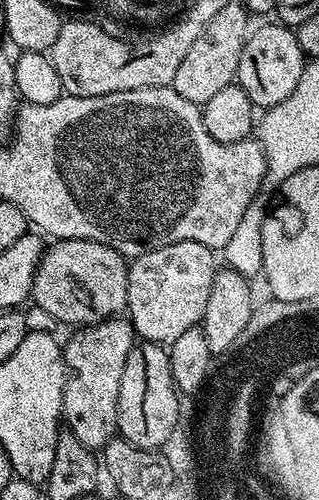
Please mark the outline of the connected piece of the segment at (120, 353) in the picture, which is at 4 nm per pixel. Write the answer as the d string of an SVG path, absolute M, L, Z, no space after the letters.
M129 317L105 318L94 326L75 329L62 346L62 359L66 362L66 383L62 389L62 417L65 429L80 444L100 452L118 434L118 397L120 380L128 352L136 344L134 325Z

